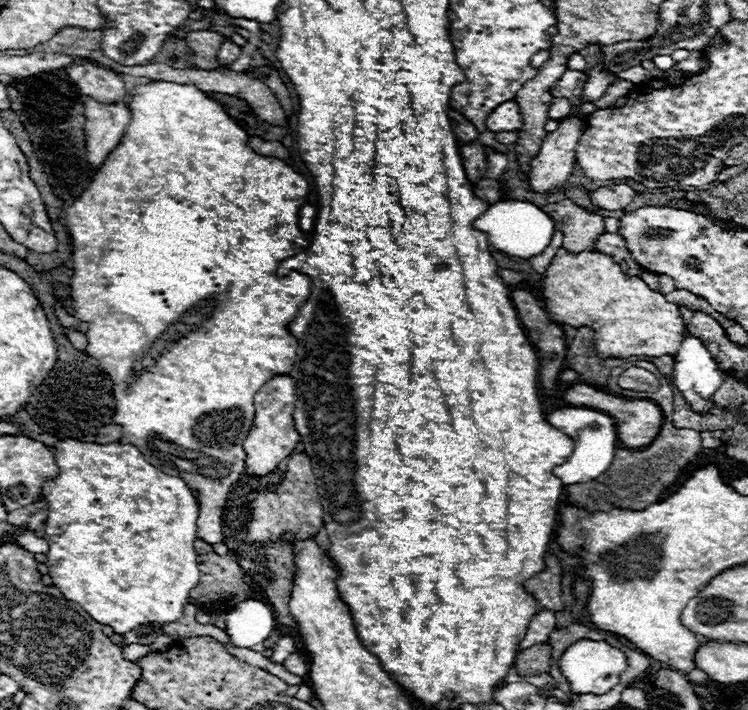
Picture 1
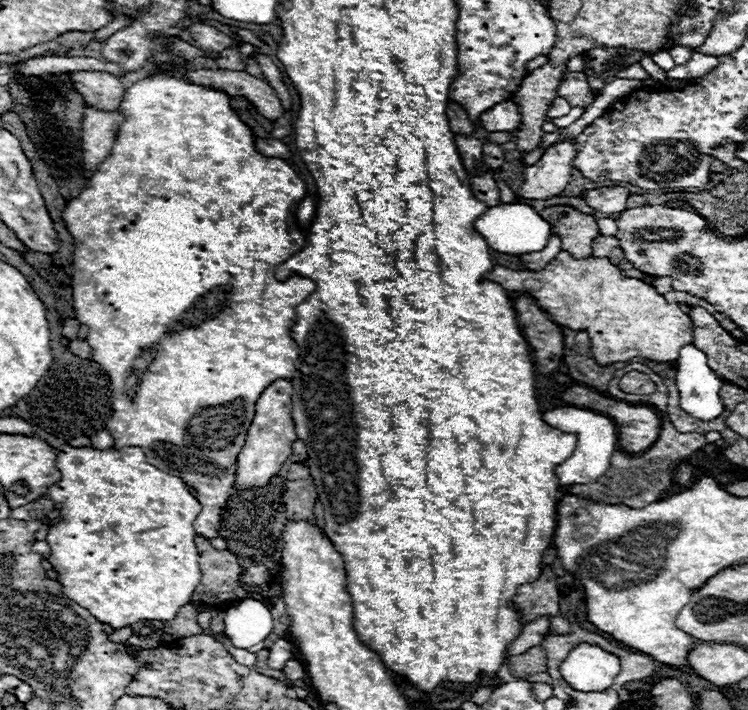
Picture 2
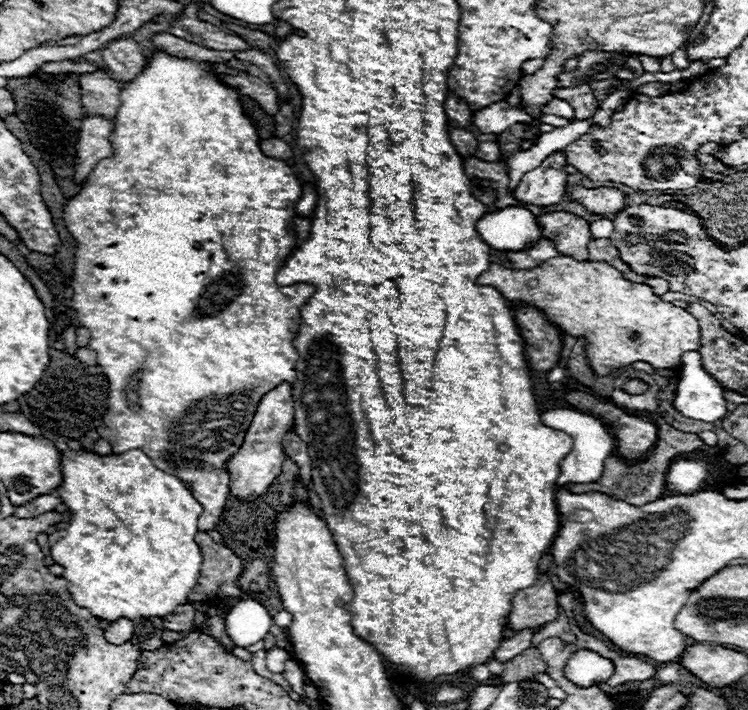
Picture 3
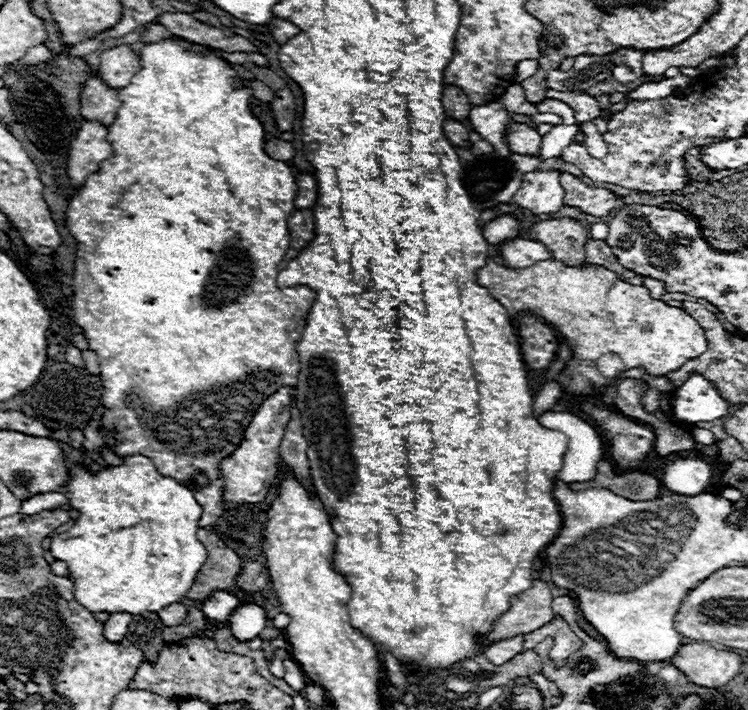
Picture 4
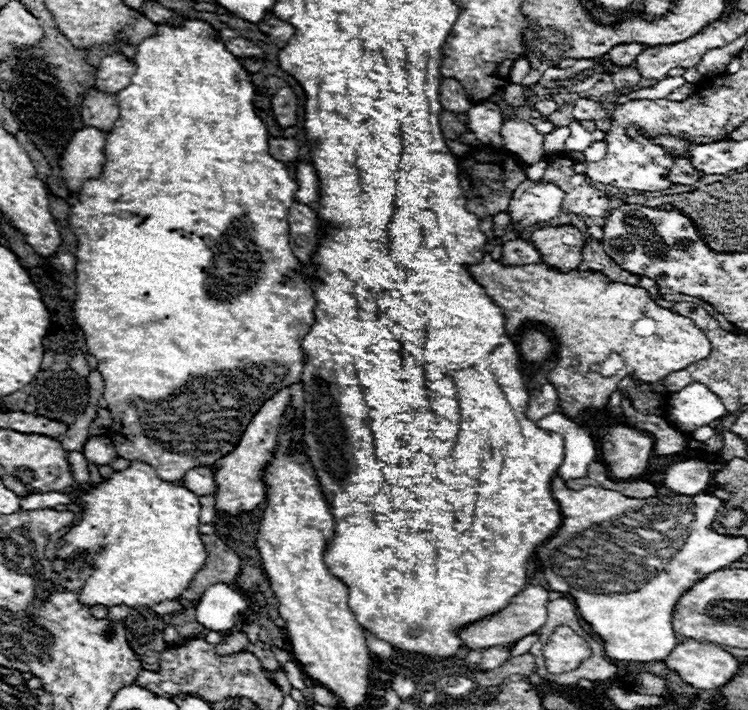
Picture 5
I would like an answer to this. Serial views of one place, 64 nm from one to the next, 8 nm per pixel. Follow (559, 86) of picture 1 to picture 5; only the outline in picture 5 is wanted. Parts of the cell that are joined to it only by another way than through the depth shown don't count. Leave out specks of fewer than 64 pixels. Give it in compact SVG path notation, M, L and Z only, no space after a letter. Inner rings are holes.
M578 98L572 106L572 116L576 120L604 120L606 118L606 110L588 98Z

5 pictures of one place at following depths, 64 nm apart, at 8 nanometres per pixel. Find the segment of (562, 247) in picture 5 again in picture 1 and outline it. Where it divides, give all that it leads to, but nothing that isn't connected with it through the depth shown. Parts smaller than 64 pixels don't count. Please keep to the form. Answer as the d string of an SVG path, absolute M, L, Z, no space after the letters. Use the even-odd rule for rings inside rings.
M568 198L546 204L544 212L552 216L556 230L564 232L564 248L570 252L592 250L596 238L604 232L604 218L600 214L580 208Z

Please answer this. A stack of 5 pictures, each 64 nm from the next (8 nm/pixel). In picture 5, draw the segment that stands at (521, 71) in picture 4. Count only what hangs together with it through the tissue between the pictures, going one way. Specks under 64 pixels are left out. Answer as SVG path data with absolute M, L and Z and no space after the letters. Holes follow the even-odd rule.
M520 58L514 66L512 66L512 76L510 76L510 82L512 84L520 84L522 78L530 72L530 62L526 58Z

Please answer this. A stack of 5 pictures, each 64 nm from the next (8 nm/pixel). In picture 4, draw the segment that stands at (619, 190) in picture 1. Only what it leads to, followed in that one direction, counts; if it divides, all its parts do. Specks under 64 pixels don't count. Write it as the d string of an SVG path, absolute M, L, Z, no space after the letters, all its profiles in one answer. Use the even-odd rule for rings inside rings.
M562 172L562 188L566 192L564 204L576 206L592 216L606 216L618 208L618 196L606 188L590 188L572 174Z

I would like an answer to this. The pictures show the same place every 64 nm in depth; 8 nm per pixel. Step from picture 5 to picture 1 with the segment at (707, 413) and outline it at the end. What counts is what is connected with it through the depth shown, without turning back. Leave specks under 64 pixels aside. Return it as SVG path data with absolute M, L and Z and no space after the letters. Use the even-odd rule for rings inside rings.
M684 336L674 358L672 380L688 404L702 412L710 406L710 396L724 382L726 372L718 366L710 350L696 336Z

